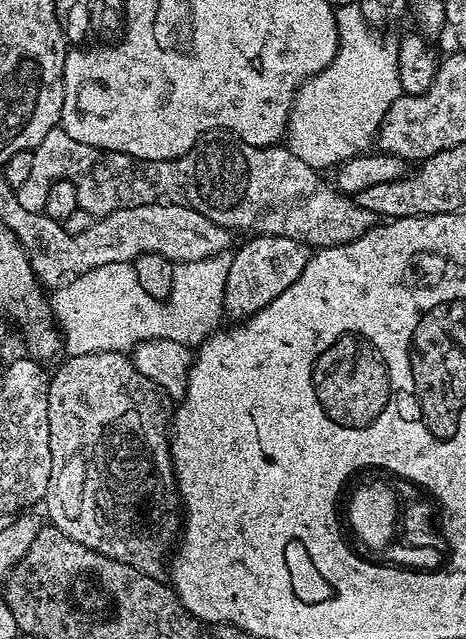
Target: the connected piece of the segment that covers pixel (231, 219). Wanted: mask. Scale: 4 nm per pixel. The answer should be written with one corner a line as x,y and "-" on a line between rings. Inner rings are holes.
57,126
46,133
46,137
32,151
34,165
26,185
18,189
22,209
43,212
46,193
50,185
59,179
68,179
80,198
80,206
94,217
109,215
118,209
134,209
138,205
169,203
186,205
186,209
198,209
202,217
210,217
214,225
226,227
233,233
239,231
261,230
268,235
290,237
302,241
313,249
332,248
334,245
348,244
375,227
380,217
368,209
362,209
351,196
338,191
319,176
317,168
306,164
302,158
294,155
286,145
273,147
247,145
231,131
209,133
200,139
182,157
166,161
146,161
135,159
126,153
103,151
94,145
82,145
74,141
70,133

